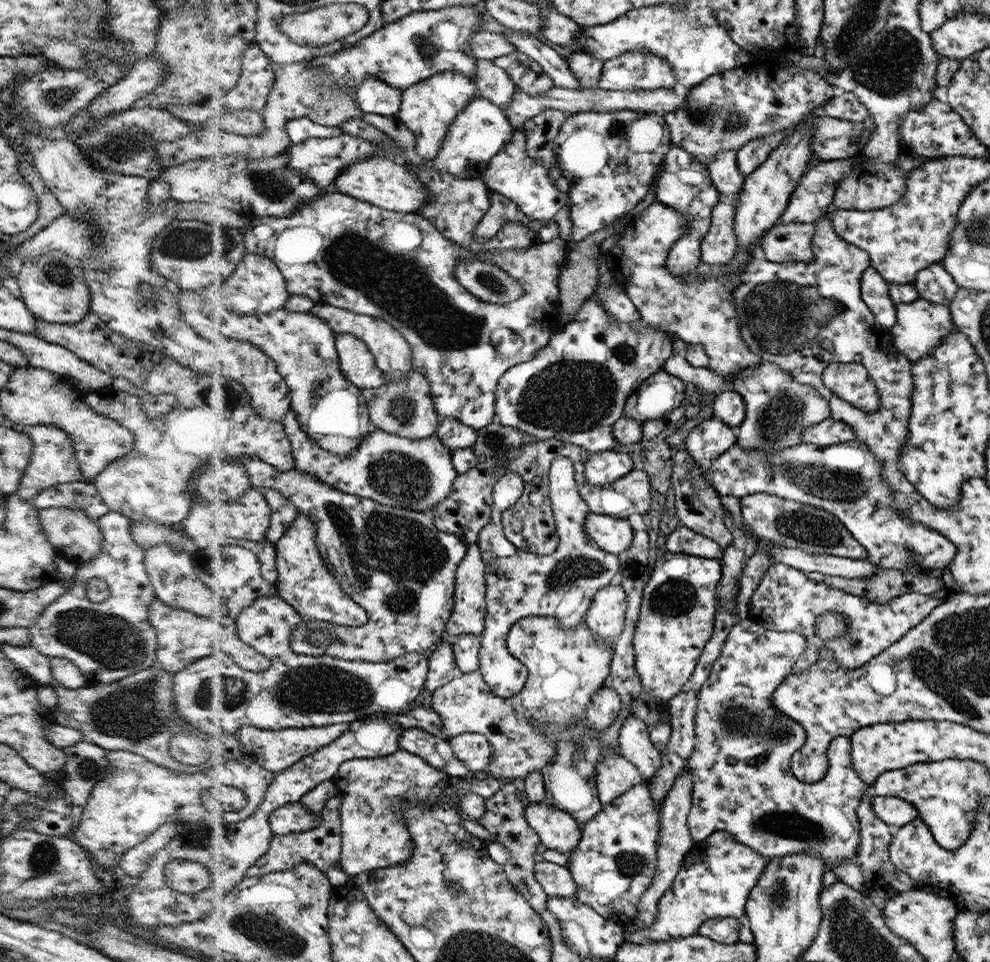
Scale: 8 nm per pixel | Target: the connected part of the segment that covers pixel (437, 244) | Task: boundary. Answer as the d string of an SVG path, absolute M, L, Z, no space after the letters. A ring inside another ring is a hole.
M339 191L330 192L330 194L324 194L320 196L318 200L310 202L310 204L304 204L294 216L290 218L282 217L256 217L252 219L250 225L246 226L246 243L248 243L248 254L266 255L274 262L278 264L280 269L283 270L286 279L288 279L288 289L292 294L302 294L310 296L316 303L330 303L333 306L354 311L357 314L366 314L367 316L374 316L382 320L391 322L393 326L399 328L407 340L411 344L411 348L415 352L415 366L414 370L424 374L428 381L432 384L432 394L435 395L436 408L442 418L456 417L460 419L461 423L477 429L483 429L485 426L490 425L496 419L496 388L500 383L500 378L512 370L516 365L522 365L524 362L532 361L535 357L536 350L545 348L550 342L553 336L557 333L557 329L561 326L561 296L560 296L560 267L558 264L564 263L564 248L566 241L561 240L560 237L554 238L554 240L546 243L534 243L530 247L524 249L504 249L492 251L492 253L472 253L470 249L464 249L462 245L448 239L432 219L424 217L420 213L401 213L398 211L391 211L381 206L376 206L371 202L364 201L354 197L354 195L340 193ZM460 260L462 262L474 262L474 260L482 260L482 262L492 262L494 266L500 266L502 270L505 270L516 279L516 282L520 282L520 286L524 288L524 295L519 300L510 302L508 304L492 304L488 302L481 302L475 294L467 289L464 285L460 285L460 279L456 277L456 268L460 266Z

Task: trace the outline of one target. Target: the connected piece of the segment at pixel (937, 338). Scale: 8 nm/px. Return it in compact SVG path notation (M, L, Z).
M919 299L912 303L900 303L897 305L897 324L890 328L893 335L893 343L910 363L917 362L932 349L939 346L944 338L948 337L956 330L955 321L949 306L941 306L940 303L929 302L929 300Z

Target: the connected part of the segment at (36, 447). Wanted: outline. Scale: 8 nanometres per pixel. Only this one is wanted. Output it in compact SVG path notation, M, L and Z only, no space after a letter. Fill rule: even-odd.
M52 423L24 425L20 433L26 434L33 445L30 464L26 467L17 490L22 499L31 502L36 494L50 486L58 485L58 483L84 481L84 473L78 466L73 441L62 428Z

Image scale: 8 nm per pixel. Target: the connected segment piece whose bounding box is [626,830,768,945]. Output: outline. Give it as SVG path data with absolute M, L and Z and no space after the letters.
M720 830L707 838L707 841L694 842L692 849L684 856L678 876L672 880L672 888L668 888L659 901L659 914L655 924L648 929L640 930L626 938L626 942L642 944L652 941L670 941L678 937L699 934L700 926L712 918L746 918L746 900L748 894L756 886L760 875L767 868L768 859L762 854L736 842L726 830Z

